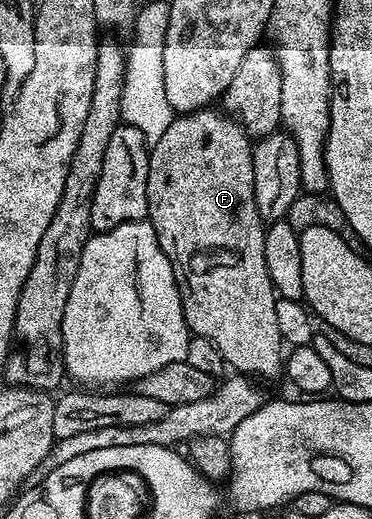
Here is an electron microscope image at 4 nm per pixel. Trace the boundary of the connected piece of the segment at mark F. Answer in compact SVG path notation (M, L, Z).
M200 109L184 114L182 117L175 117L166 129L161 139L155 146L150 148L147 160L149 161L149 173L147 174L147 219L153 225L157 233L157 239L161 249L171 258L172 265L175 266L178 278L181 280L181 290L183 292L183 312L188 328L195 335L205 337L213 341L213 345L218 349L220 356L227 359L236 367L239 373L244 376L256 377L255 375L273 375L281 369L281 351L279 355L279 343L281 336L277 325L277 313L275 312L275 300L277 292L274 283L269 277L269 269L265 265L265 251L263 249L263 238L265 224L257 213L255 204L255 178L253 177L253 143L247 133L228 117L222 110Z

